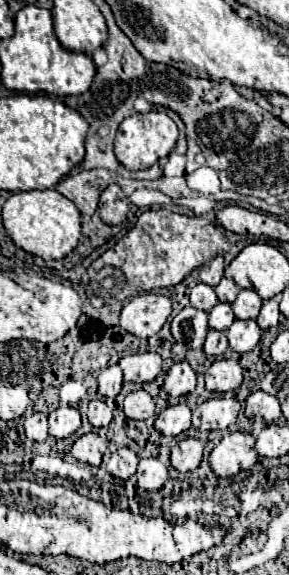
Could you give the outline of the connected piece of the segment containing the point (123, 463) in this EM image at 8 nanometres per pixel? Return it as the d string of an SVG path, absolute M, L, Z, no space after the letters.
M119 448L115 450L111 456L109 456L109 462L107 462L107 472L115 478L121 478L121 480L127 480L129 476L135 474L137 470L137 454L129 448Z

